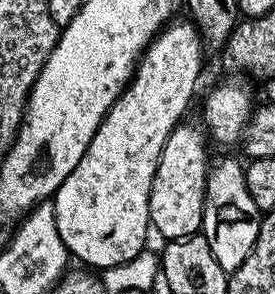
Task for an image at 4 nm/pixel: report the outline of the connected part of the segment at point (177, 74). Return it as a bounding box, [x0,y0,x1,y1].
[52,21,201,268]

